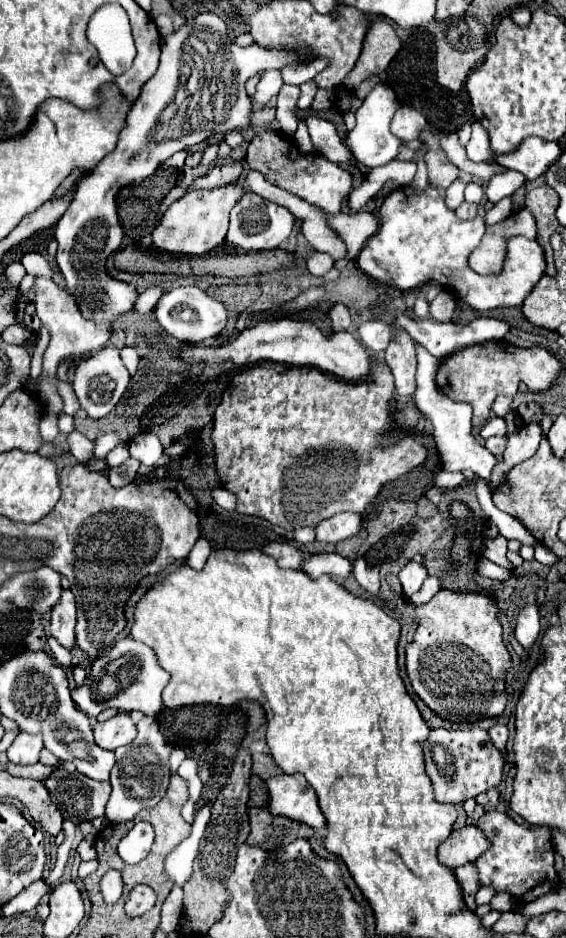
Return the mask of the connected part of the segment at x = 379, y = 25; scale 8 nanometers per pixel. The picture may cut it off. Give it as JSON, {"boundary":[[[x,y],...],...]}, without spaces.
{"boundary":[[[373,22],[363,42],[361,56],[351,70],[351,74],[343,80],[343,86],[355,90],[365,78],[373,74],[381,74],[387,70],[389,62],[401,48],[401,40],[395,34],[395,28],[387,22]]]}

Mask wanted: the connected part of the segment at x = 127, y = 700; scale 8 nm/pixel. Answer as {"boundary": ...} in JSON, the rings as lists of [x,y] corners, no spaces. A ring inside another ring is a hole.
{"boundary":[[[123,636],[107,654],[99,656],[93,662],[85,684],[81,688],[73,688],[71,698],[77,704],[77,708],[85,712],[89,718],[97,718],[97,714],[101,714],[105,708],[117,708],[119,712],[141,710],[147,716],[155,716],[163,708],[161,692],[167,686],[167,682],[169,674],[159,666],[153,650],[143,642]]]}

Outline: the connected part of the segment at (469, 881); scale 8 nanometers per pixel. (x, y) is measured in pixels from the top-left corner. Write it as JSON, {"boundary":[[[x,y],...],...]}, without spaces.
{"boundary":[[[465,864],[461,868],[455,868],[453,874],[457,876],[457,882],[461,886],[461,892],[463,892],[463,898],[465,898],[465,906],[469,910],[475,910],[477,904],[475,904],[475,892],[479,890],[479,878],[477,878],[477,870],[475,870],[475,864]]]}

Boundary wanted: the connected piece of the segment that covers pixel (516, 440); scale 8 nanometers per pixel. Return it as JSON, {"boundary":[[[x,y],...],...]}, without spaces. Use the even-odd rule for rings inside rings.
{"boundary":[[[527,424],[527,426],[519,428],[517,432],[507,434],[507,446],[505,446],[503,460],[497,462],[497,466],[493,468],[493,478],[487,480],[489,490],[495,490],[513,466],[517,466],[519,462],[531,458],[531,454],[537,450],[539,442],[541,442],[539,424]]]}

